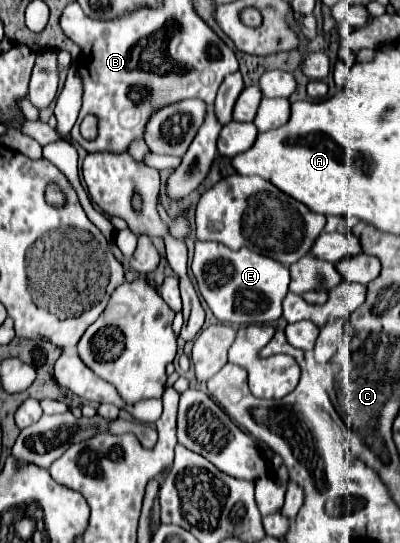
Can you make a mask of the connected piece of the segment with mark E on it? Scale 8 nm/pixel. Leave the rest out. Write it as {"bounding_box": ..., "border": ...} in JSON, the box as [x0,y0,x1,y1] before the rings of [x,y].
{"bounding_box":[191,242,289,324],"border":[[[195,242],[191,270],[197,278],[197,288],[205,298],[215,318],[223,324],[265,324],[281,318],[281,302],[289,288],[289,270],[249,248],[229,250],[219,242]]]}

